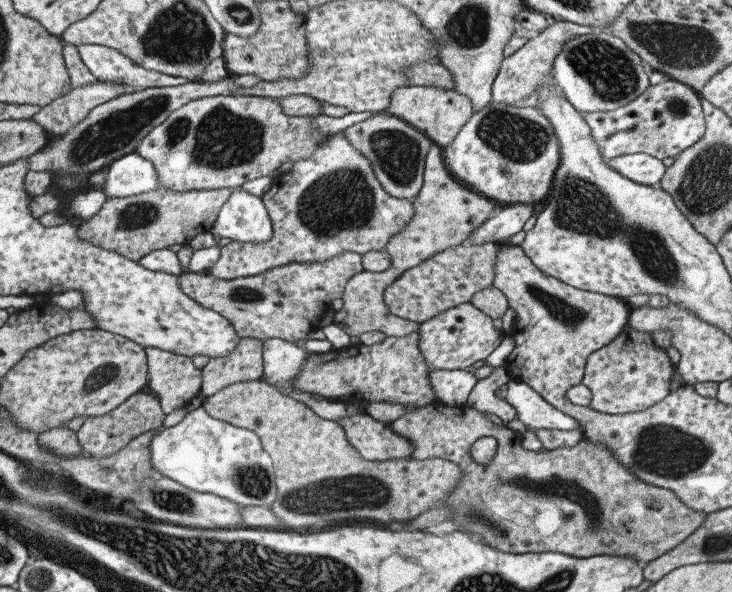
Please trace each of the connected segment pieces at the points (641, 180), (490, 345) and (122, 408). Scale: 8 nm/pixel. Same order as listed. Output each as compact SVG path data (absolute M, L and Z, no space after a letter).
M645 153L622 154L610 158L606 161L606 165L631 182L645 186L656 186L666 169L658 158Z
M470 302L461 303L418 324L419 353L432 369L463 370L487 358L503 340L506 332L493 328L492 319Z
M136 392L126 398L117 408L103 416L85 416L79 430L74 433L83 455L101 458L123 449L132 438L161 428L164 418L165 414L153 394Z

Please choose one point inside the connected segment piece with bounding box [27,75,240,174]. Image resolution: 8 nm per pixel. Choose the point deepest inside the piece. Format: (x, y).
(113, 129)

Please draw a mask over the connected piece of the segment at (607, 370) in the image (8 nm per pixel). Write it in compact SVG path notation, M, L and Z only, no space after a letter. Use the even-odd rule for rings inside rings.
M626 326L609 344L587 357L581 380L592 394L587 407L606 415L641 412L668 395L674 367L666 350L657 348L650 334Z

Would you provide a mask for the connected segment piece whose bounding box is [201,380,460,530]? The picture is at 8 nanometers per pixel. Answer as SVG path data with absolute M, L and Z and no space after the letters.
M260 380L231 384L204 397L201 406L211 418L250 430L259 437L262 450L272 460L276 498L281 500L267 507L279 518L283 518L284 526L311 526L313 530L317 530L319 526L323 526L323 522L335 522L343 518L375 518L381 522L413 520L425 510L441 506L460 477L459 467L442 458L365 460L347 442L346 434L337 422L321 418L302 402L285 396L274 386Z

